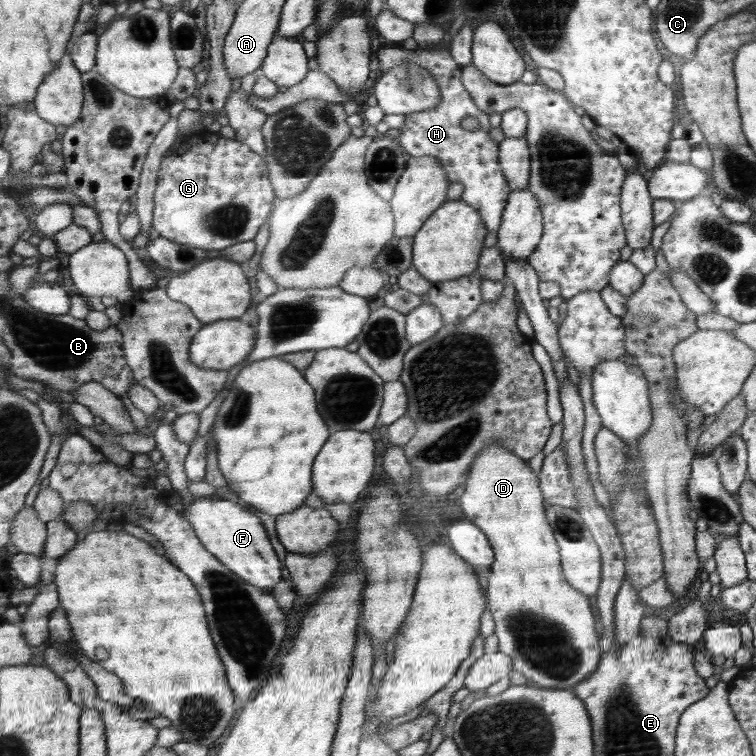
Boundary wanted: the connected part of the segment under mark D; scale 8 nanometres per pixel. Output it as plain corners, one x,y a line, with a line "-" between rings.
491,443
475,458
474,469
472,470
472,474
469,475
468,482
466,482
466,489
460,497
460,504
462,504
462,510
464,510
466,518
476,523
476,526
479,526
480,530
483,530
484,534
487,534
490,544
494,548
495,562
487,570
488,588
486,590
488,590
488,610
490,610
490,614
492,614
492,618
494,619
494,632
498,637
498,650
504,652
506,655
511,655
511,658
514,660
512,673
518,672
518,674
523,674
527,680
534,682
535,686
546,689
572,691
572,688
586,680
596,670
598,662
602,658
602,648
598,644
600,642
600,636
596,632
596,618
592,614
592,608
588,604
588,598
584,596
583,591
576,590
576,587
567,581
555,532
547,520
546,499
542,496
542,490
539,488
538,477
533,474
529,467
529,462
526,459
512,455
507,448
502,447
499,443

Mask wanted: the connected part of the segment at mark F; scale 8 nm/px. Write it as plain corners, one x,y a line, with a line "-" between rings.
217,496
198,497
192,506
185,506
184,513
195,526
196,534
206,549
245,582
271,590
282,581
282,564
264,532
264,526
260,524
260,518
254,513
236,502

